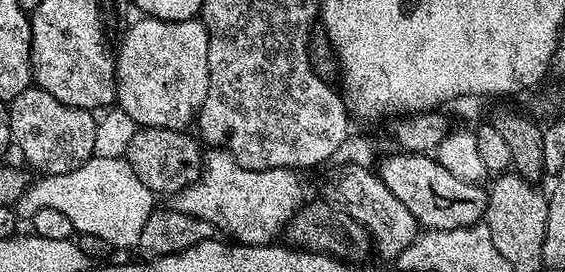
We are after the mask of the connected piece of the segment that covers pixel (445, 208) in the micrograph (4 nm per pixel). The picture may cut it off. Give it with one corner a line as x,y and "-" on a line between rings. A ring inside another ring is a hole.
395,151
395,156
390,156
382,164
380,175
384,186
412,210
412,214
417,218
419,225
426,230
452,230
453,228
469,228
471,224
479,223
486,214
486,202
488,192
481,183
470,183
461,178
456,178
451,171
438,164
433,155
418,155
412,152

